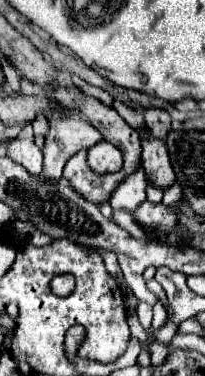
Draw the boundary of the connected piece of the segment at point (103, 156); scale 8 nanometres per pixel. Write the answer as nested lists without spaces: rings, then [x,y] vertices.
[[[97,142],[89,148],[89,166],[95,172],[119,172],[123,168],[123,154],[111,142]]]

